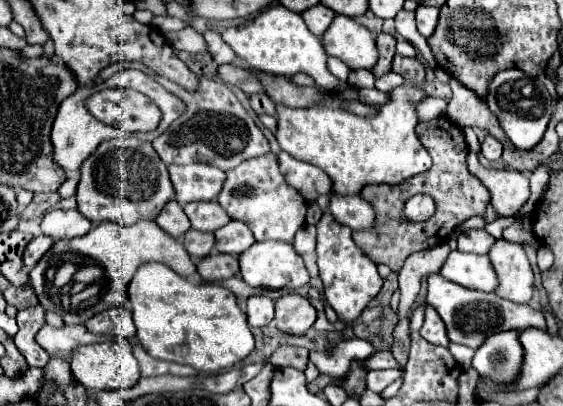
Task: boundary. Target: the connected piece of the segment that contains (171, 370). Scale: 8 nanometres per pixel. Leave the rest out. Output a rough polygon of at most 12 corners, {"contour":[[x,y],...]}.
{"contour":[[140,345],[134,357],[142,377],[198,375],[192,367],[152,359]]}

